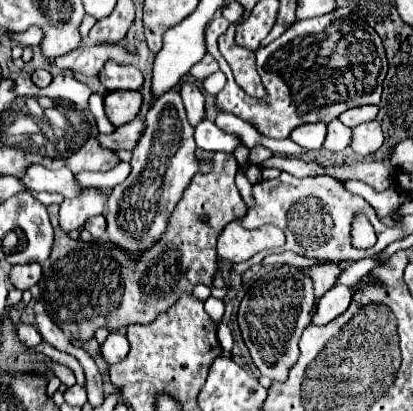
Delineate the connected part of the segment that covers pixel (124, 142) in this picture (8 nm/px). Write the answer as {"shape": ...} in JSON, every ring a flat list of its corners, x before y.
{"shape":[[138,117,122,127,116,129,112,135,100,135,100,143,112,151,116,149,134,149,136,143,140,141,140,135,144,133,146,121,140,121]]}

